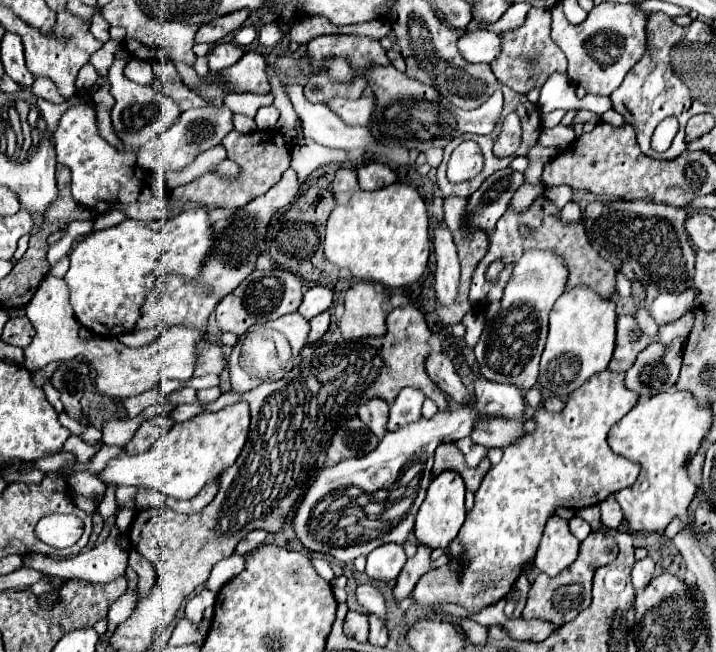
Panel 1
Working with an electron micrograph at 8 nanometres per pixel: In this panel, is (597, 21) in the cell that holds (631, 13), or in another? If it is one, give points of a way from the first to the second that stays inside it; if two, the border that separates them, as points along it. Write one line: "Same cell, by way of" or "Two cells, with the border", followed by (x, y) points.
Same cell, by way of (614, 14)

